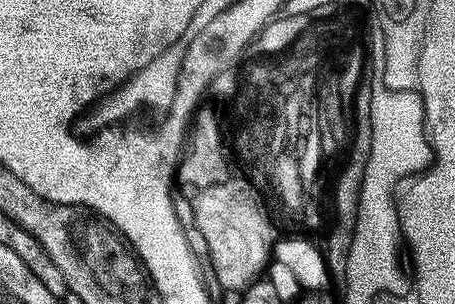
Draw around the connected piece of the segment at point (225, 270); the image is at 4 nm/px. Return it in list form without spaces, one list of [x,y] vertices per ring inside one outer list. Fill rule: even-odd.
[[[230,183],[218,189],[206,189],[202,195],[198,195],[196,203],[196,231],[202,235],[206,243],[206,253],[212,257],[212,275],[218,275],[218,281],[224,287],[240,287],[250,277],[262,277],[266,271],[266,257],[268,257],[268,239],[270,239],[270,227],[268,226],[268,201],[265,197],[250,197],[250,187],[244,183]]]

